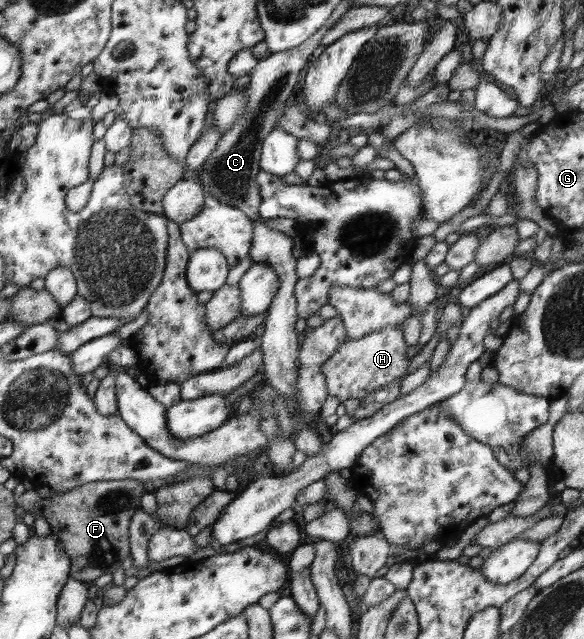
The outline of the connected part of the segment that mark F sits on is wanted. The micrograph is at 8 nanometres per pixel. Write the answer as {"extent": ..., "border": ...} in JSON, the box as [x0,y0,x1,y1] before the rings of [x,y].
{"extent":[17,479,146,583],"border":[[[136,479],[89,482],[64,492],[52,491],[48,499],[42,499],[34,488],[28,487],[27,491],[17,498],[17,504],[19,510],[25,509],[32,514],[40,512],[46,518],[51,532],[60,540],[66,554],[71,558],[69,576],[86,583],[96,581],[102,574],[114,573],[129,556],[129,524],[135,510],[141,509],[140,499],[146,492],[144,483]]]}

